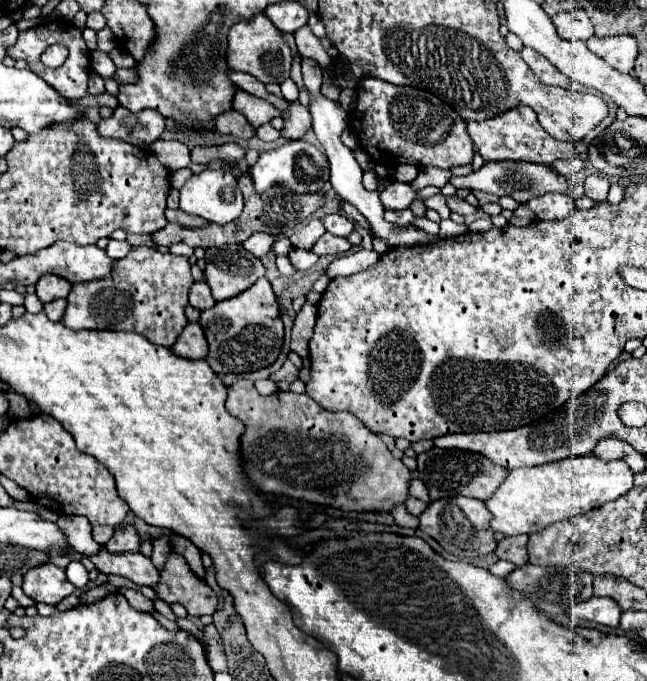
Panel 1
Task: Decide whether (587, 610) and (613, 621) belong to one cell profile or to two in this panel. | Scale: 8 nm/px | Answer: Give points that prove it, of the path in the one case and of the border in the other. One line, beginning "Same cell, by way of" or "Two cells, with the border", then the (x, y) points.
Same cell, by way of (602, 604)

